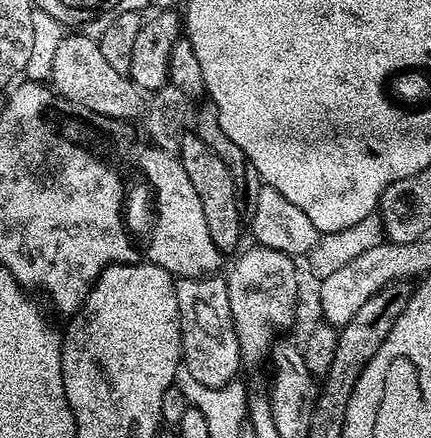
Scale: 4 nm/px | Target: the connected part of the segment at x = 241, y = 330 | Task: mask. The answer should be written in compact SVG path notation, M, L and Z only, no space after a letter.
M265 246L255 247L252 262L236 262L226 274L230 312L234 316L234 328L238 332L240 357L245 363L260 362L269 357L279 330L284 330L296 318L296 297L300 294L300 282L296 279L293 255L283 254Z

